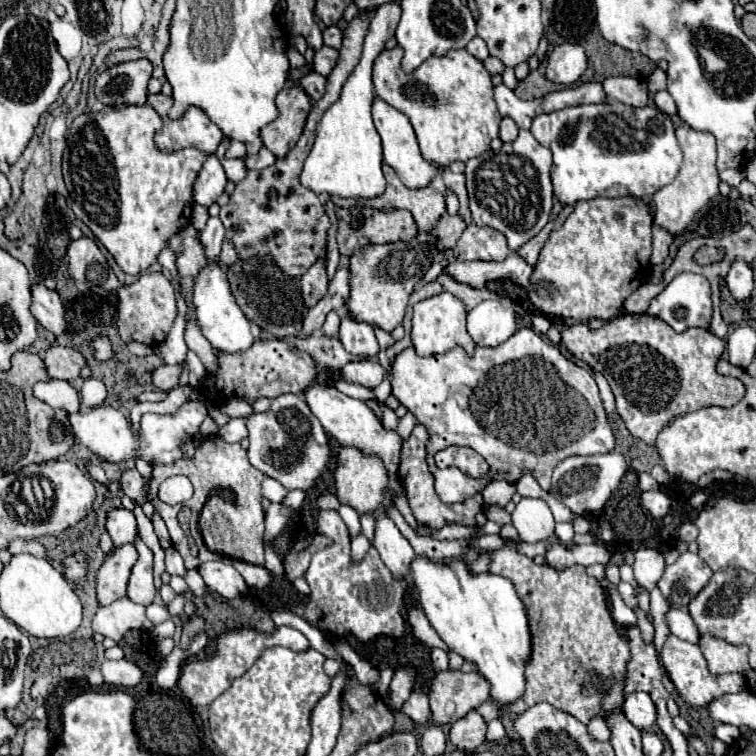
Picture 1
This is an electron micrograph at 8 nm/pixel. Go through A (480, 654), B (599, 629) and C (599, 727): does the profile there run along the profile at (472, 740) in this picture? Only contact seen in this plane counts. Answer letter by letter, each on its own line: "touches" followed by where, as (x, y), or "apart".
A: apart
B: touches (482, 715)
C: apart

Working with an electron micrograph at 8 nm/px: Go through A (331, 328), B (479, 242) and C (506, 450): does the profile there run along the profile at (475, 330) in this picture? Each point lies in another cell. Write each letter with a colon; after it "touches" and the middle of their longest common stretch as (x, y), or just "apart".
A: apart
B: apart
C: touches (501, 343)

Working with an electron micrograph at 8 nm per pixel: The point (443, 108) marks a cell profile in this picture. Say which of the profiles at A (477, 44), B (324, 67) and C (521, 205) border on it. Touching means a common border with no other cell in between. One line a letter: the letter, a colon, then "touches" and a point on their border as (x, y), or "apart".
A: touches (471, 55)
B: apart
C: touches (477, 155)

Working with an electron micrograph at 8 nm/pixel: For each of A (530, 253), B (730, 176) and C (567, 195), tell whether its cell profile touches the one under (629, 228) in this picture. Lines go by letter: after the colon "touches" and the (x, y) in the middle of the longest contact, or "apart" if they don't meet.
A: touches (542, 246)
B: apart
C: touches (611, 197)

